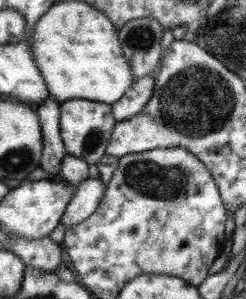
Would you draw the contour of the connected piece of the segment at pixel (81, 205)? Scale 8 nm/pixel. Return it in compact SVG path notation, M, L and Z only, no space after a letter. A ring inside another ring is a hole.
M87 178L82 181L74 193L73 199L66 207L66 215L62 217L62 224L67 229L75 224L82 224L85 219L95 213L99 207L106 186L100 178Z

